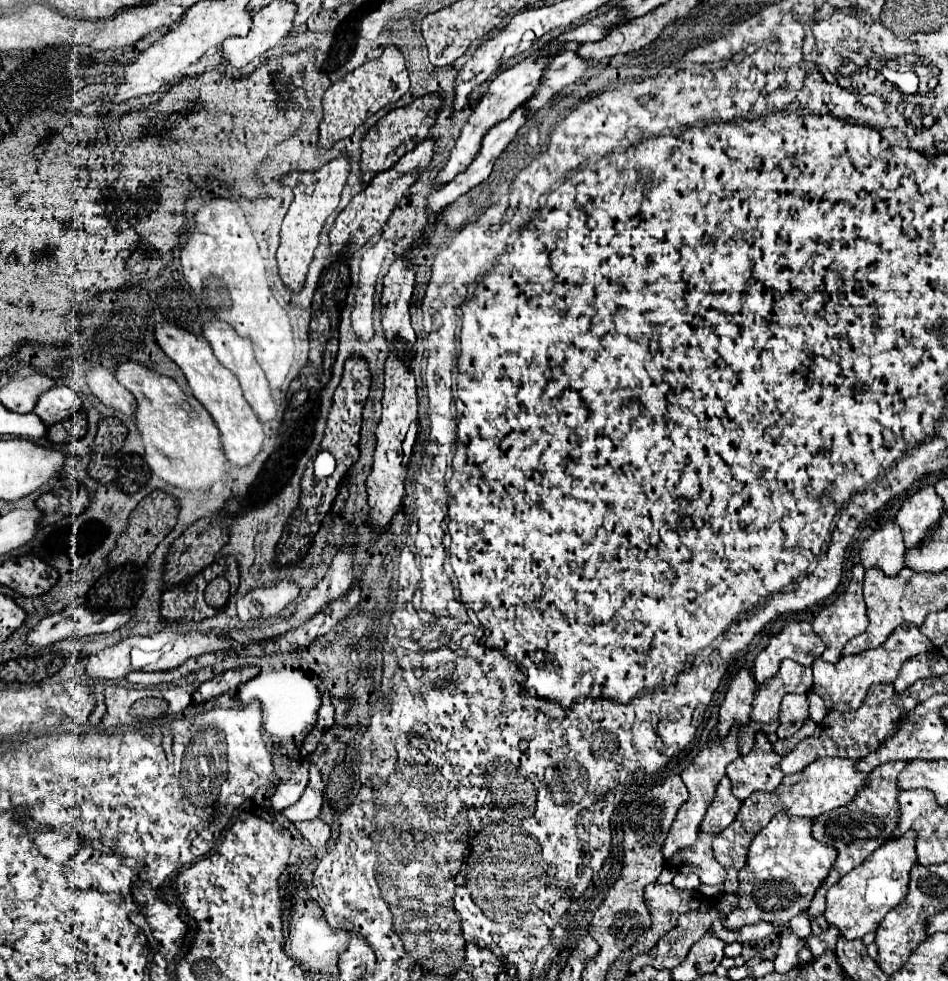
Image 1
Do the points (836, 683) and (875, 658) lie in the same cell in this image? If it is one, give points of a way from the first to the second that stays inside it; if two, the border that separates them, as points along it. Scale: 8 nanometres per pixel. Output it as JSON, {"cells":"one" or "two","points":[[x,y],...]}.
{"cells":"one","points":[[865,660]]}

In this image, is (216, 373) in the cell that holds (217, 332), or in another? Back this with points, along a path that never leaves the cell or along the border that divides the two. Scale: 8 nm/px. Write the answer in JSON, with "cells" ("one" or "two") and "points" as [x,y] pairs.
{"cells":"two","points":[[202,335],[211,344],[213,353],[219,360],[219,363],[229,369],[239,380],[243,395],[257,417]]}

